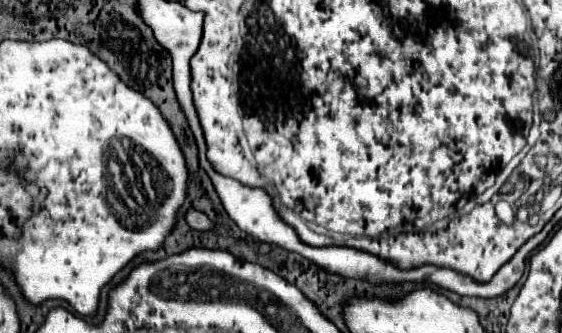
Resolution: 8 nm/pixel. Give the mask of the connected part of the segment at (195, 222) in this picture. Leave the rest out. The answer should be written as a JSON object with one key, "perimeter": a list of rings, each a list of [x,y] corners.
{"perimeter":[[[189,209],[189,211],[185,213],[185,221],[189,223],[189,227],[199,229],[199,231],[207,231],[207,229],[213,227],[213,223],[209,221],[209,217],[205,217],[205,213],[195,211],[195,209]]]}

